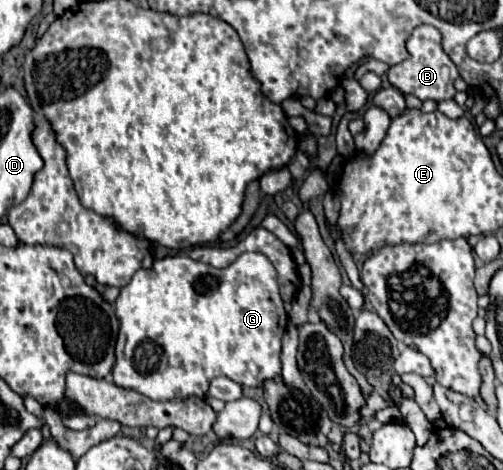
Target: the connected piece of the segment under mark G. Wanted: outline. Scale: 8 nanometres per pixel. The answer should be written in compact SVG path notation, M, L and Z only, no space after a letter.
M243 253L241 257L237 257L237 261L233 261L233 265L225 267L225 269L215 269L211 265L205 265L201 261L191 259L189 255L167 255L161 261L155 261L151 269L139 269L133 279L129 281L129 285L125 285L115 301L115 309L117 309L117 317L121 321L121 329L119 329L119 345L115 349L117 353L117 365L113 367L113 381L119 387L125 389L135 389L137 393L155 399L155 401L165 401L165 399L177 399L177 397L205 397L207 395L207 387L209 381L217 375L225 375L229 379L233 379L239 385L247 385L247 387L259 387L263 385L269 377L275 377L281 373L281 363L279 363L279 355L281 355L281 337L283 331L289 323L287 313L283 309L283 301L279 297L279 287L277 287L277 273L271 265L271 261L263 255L263 253Z

